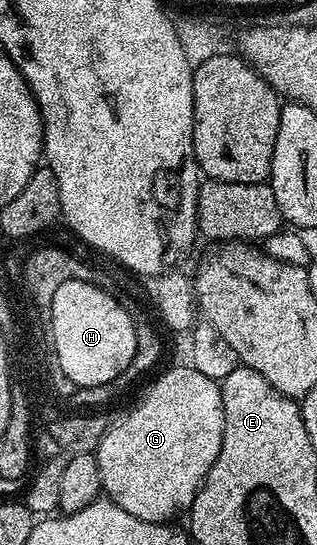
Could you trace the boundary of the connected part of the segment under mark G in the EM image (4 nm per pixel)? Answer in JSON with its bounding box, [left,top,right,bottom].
[96,368,224,525]

